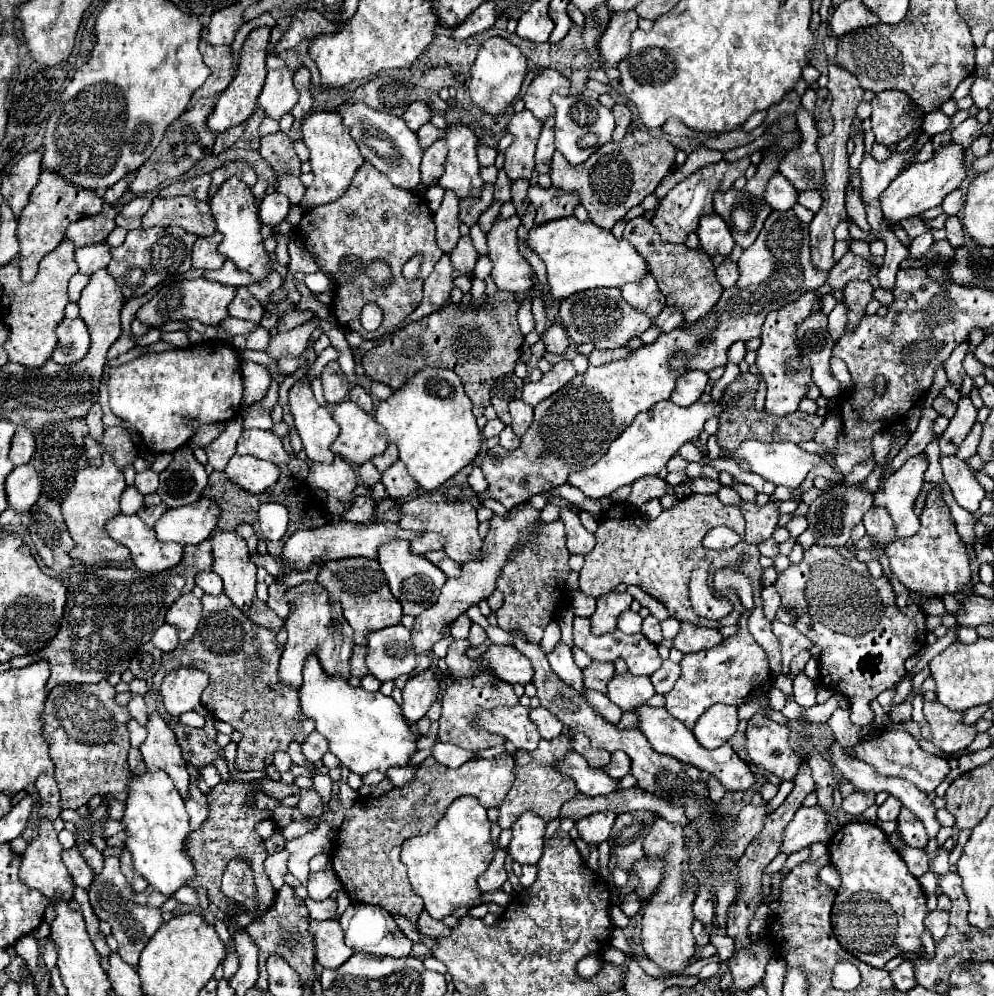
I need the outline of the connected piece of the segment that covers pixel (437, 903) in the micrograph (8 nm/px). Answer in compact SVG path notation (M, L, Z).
M458 797L446 809L438 825L420 837L410 837L402 845L402 863L408 867L408 879L412 889L424 899L424 909L434 919L444 919L458 907L476 907L482 891L476 879L488 869L494 857L494 845L490 841L490 821L486 807L474 797Z

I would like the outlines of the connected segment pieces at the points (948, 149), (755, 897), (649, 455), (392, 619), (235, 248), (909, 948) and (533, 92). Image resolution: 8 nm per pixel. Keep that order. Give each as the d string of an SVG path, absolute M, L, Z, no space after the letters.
M950 141L934 151L932 159L926 163L910 163L892 183L890 187L880 195L880 205L884 211L884 217L890 221L902 221L912 215L920 215L926 209L938 207L942 199L958 189L962 181L968 177L968 169L964 163L964 147Z
M804 761L802 763L802 771L798 771L798 775L794 777L794 791L786 797L786 801L774 811L770 813L766 819L764 819L764 829L758 837L754 837L754 841L750 843L750 847L746 849L746 853L740 857L738 861L738 895L736 895L736 907L734 907L734 923L726 923L726 933L730 937L736 939L736 949L740 947L746 947L750 945L750 939L746 935L746 927L756 911L756 907L760 905L762 897L760 897L760 879L762 879L762 871L764 867L778 855L778 839L782 839L782 827L786 827L786 823L790 823L790 819L794 817L794 813L802 807L802 801L806 799L806 795L814 789L814 781L812 781L812 775L810 775L810 767L808 763Z
M720 397L716 401L712 399L710 403L696 401L690 407L678 407L670 399L656 403L652 409L634 417L634 421L608 447L606 455L602 455L602 459L598 463L594 463L592 467L582 469L578 473L572 473L568 483L578 487L586 497L600 499L600 497L608 497L622 485L634 483L640 477L658 475L658 471L670 461L670 457L674 457L676 451L684 443L698 439L698 435L704 429L704 423L712 417L720 417L730 407L730 403L732 403L732 399L724 399L724 397Z
M346 557L346 559L338 559L338 561L328 561L320 567L316 583L320 583L326 589L330 599L334 599L342 605L344 617L350 623L350 627L354 629L356 645L364 645L364 639L368 633L374 633L384 627L400 623L402 605L390 593L386 577L384 577L378 561L374 561L374 559Z
M228 179L212 197L210 201L212 207L212 215L218 223L218 231L224 235L222 243L218 245L218 253L232 259L240 269L248 271L254 279L254 283L262 283L272 271L272 263L270 263L270 255L264 249L264 239L260 235L260 221L258 221L258 209L254 203L254 197L250 193L250 189L238 181L238 179Z
M846 823L830 839L830 857L842 877L832 907L838 943L860 961L878 969L900 953L918 953L924 917L928 915L926 895L898 851L888 843L888 835L874 823Z
M544 69L528 87L526 95L524 95L524 103L526 109L532 111L532 115L538 121L546 121L550 115L554 115L554 105L550 103L552 93L560 93L560 95L568 95L570 93L570 81L566 77L562 77L558 71L554 69Z

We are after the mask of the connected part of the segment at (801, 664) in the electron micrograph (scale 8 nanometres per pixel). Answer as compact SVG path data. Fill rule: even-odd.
M802 651L802 655L796 655L796 657L792 659L792 665L790 665L792 669L790 669L790 673L794 673L794 675L798 675L798 673L802 673L810 657L812 657L812 655L810 655L810 651Z

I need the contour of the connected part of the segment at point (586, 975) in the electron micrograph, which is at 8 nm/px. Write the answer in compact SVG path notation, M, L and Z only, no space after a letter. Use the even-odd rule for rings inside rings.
M590 953L590 955L586 955L578 961L576 969L578 969L578 975L582 979L592 979L598 973L600 965L602 965L602 955L600 953Z

